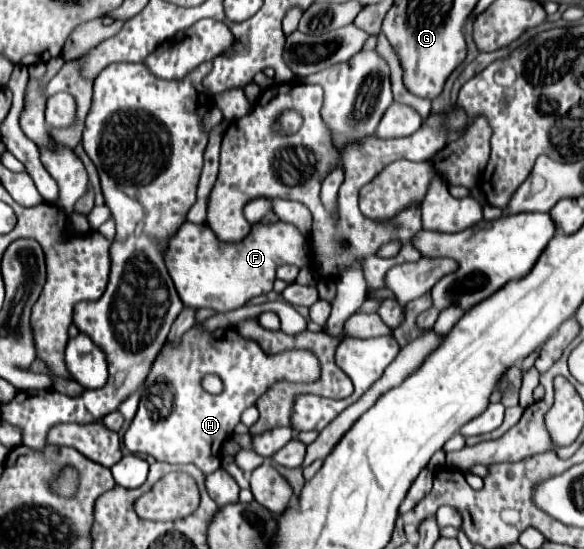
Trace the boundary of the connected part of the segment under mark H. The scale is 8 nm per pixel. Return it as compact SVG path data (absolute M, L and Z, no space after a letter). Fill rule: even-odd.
M195 323L183 337L179 343L165 343L163 349L159 351L159 355L155 357L149 377L145 379L143 387L141 387L141 401L139 401L139 409L137 409L137 417L131 421L123 441L125 447L131 453L137 455L153 455L157 461L165 461L165 463L193 463L197 465L205 475L217 471L221 467L221 445L231 437L235 425L241 419L241 413L247 407L253 407L257 403L257 399L279 379L287 379L287 381L315 381L319 377L319 361L315 361L313 353L309 351L301 351L301 349L293 349L281 355L265 355L263 349L259 347L257 341L253 339L245 339L243 335L239 335L239 331L233 329L219 329L219 331L203 331L201 323ZM207 375L219 375L223 381L223 393L219 395L211 395L203 389L201 379Z

